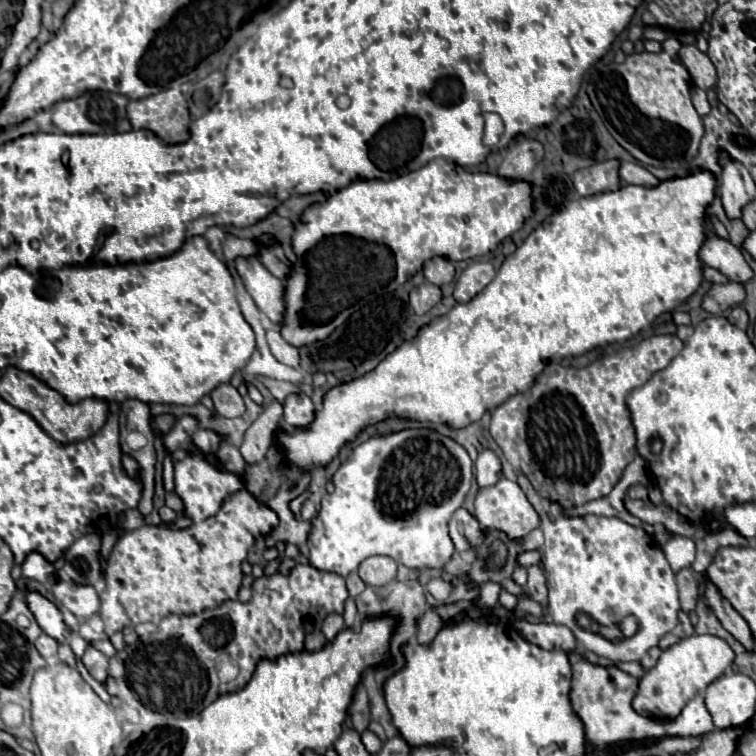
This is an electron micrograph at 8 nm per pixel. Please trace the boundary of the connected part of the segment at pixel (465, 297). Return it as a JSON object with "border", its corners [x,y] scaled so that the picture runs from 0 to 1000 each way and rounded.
{"border":[[[627,345],[627,348],[622,348],[611,358],[606,372],[603,372],[601,396],[606,401],[622,398],[630,388],[635,388],[653,369],[653,364],[656,364],[656,358],[653,358],[651,348],[646,348],[646,345]]]}

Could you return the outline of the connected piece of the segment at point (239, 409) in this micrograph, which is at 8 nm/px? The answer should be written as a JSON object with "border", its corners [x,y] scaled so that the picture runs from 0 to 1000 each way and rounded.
{"border":[[[296,507],[296,509],[286,512],[278,520],[278,525],[283,530],[283,541],[294,552],[317,552],[323,546],[323,530],[304,507]]]}

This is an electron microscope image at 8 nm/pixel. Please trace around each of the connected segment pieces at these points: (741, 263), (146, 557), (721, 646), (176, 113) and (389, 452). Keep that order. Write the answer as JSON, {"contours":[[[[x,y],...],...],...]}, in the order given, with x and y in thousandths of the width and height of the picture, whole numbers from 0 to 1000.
{"contours":[[[[934,306],[934,316],[923,332],[923,343],[937,353],[950,356],[966,372],[987,374],[989,369],[995,369],[995,356],[989,353],[981,332],[966,319],[944,311],[942,306]]],[[[320,647],[296,663],[288,681],[267,692],[254,692],[246,700],[217,700],[190,694],[185,700],[164,705],[156,713],[156,721],[151,721],[138,753],[140,779],[132,787],[132,816],[140,827],[140,840],[151,840],[153,835],[161,835],[169,827],[183,827],[193,821],[209,824],[225,811],[257,813],[267,811],[270,806],[283,806],[302,792],[315,792],[315,782],[320,776],[319,747],[327,738],[328,726],[333,724],[341,705],[352,708],[365,694],[365,679],[344,668],[328,649]]],[[[944,840],[907,843],[899,851],[884,856],[873,866],[868,882],[854,888],[854,893],[847,898],[836,935],[847,946],[860,946],[868,951],[892,951],[923,914],[934,911],[944,898],[958,890],[958,885],[968,882],[968,877],[971,864],[958,845]]],[[[238,118],[172,134],[169,157],[177,171],[196,171],[220,192],[243,189],[251,179],[251,147]]],[[[537,567],[474,589],[463,607],[444,623],[439,639],[442,652],[429,655],[407,705],[407,742],[413,750],[458,763],[471,755],[484,737],[513,734],[524,745],[545,753],[582,753],[601,731],[601,718],[593,708],[593,689],[611,668],[624,642],[624,610],[616,594],[593,578],[577,575],[566,567]]]]}

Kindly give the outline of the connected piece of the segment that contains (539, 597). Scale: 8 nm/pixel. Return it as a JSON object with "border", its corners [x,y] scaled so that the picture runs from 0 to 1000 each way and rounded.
{"border":[[[704,747],[698,750],[698,771],[696,771],[696,782],[704,792],[709,792],[717,803],[725,800],[725,782],[722,782],[722,763],[714,747]]]}

